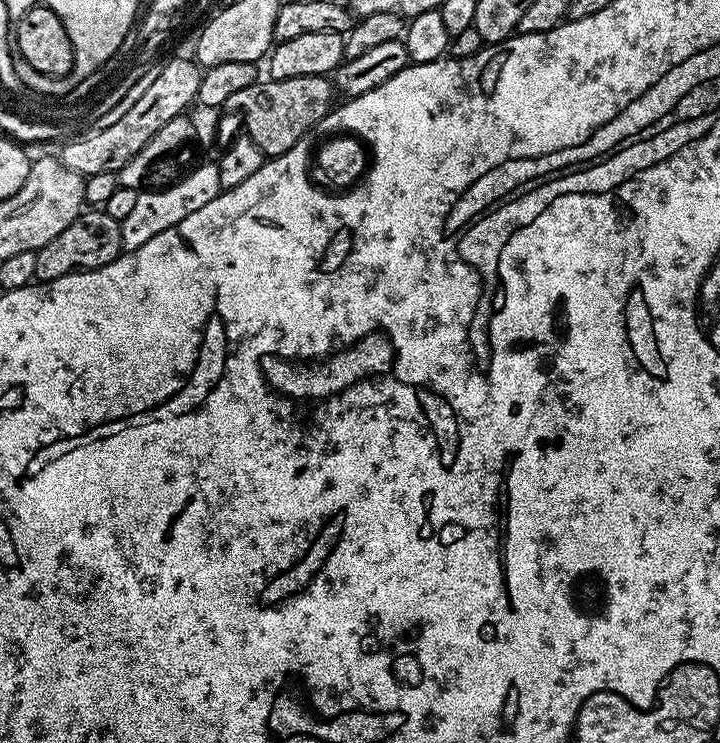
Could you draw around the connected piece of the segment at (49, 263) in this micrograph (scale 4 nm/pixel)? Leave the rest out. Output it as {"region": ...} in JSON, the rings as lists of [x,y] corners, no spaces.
{"region":[[[84,210],[62,234],[50,238],[46,246],[37,250],[34,262],[34,274],[36,280],[43,282],[62,278],[66,274],[77,270],[89,268],[101,268],[110,262],[114,262],[122,251],[122,230],[120,221],[110,218],[110,214],[103,210]]]}

